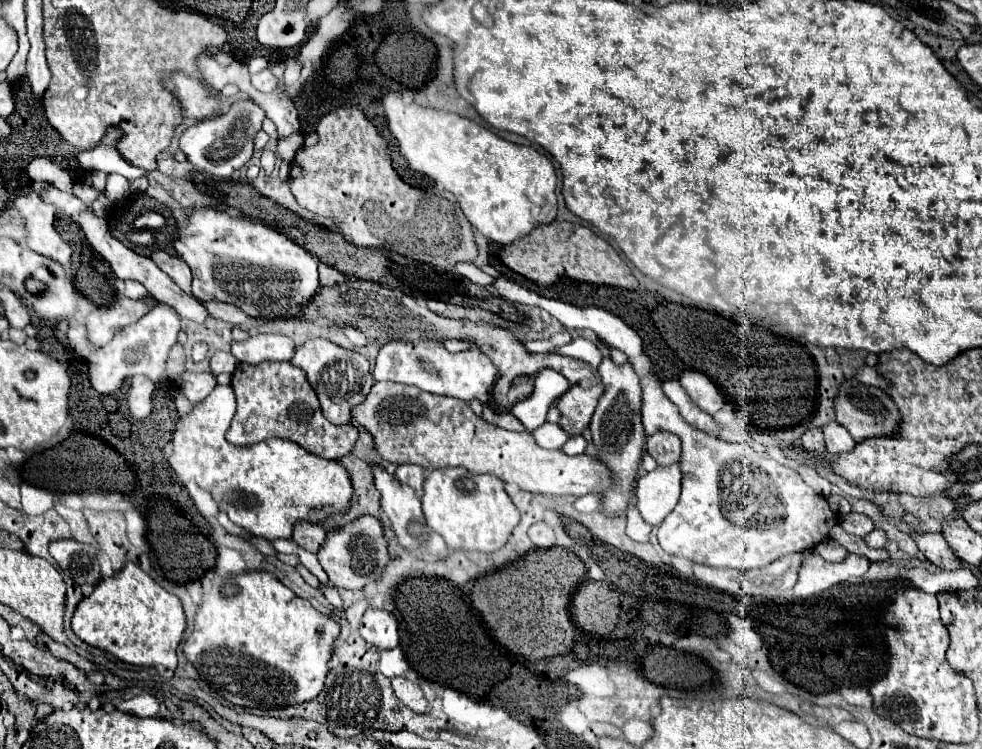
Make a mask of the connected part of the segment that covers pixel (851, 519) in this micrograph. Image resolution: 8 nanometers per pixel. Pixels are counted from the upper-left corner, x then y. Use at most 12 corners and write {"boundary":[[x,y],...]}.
{"boundary":[[850,512],[842,516],[840,526],[854,536],[868,536],[874,522]]}

